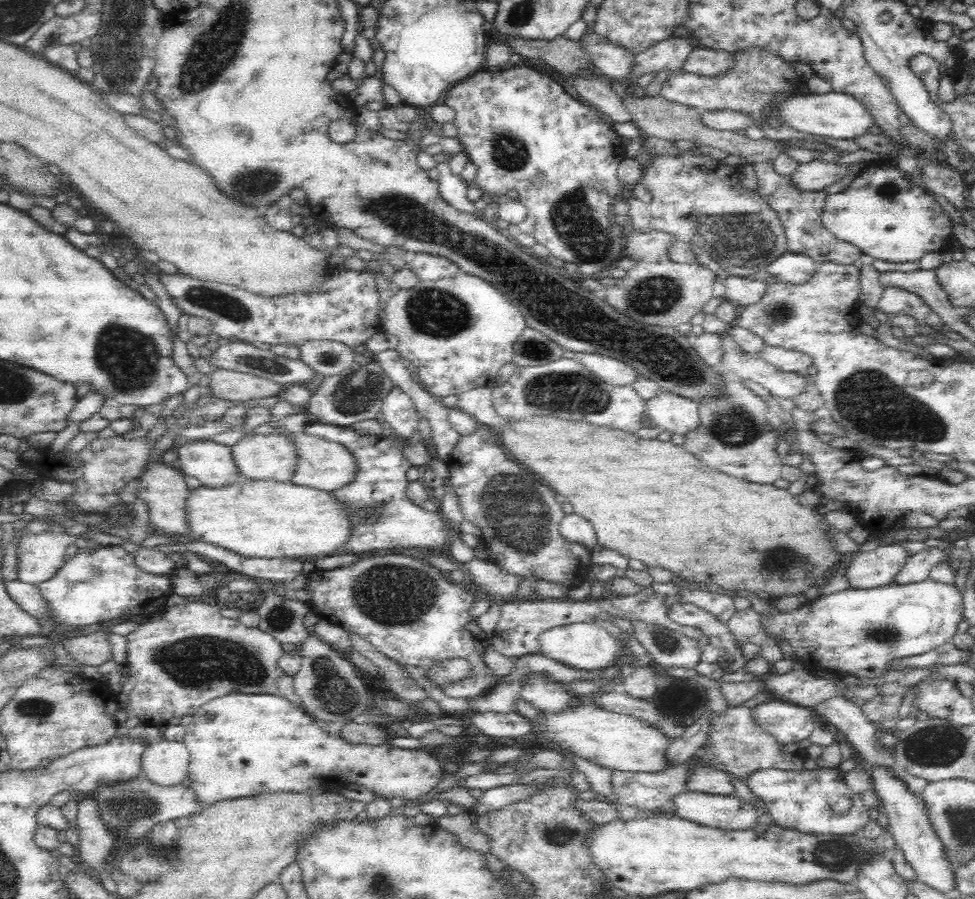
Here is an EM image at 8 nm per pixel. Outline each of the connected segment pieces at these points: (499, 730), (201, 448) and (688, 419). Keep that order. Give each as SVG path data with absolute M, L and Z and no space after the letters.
M476 712L473 713L469 724L476 727L476 732L480 732L486 736L494 736L494 738L518 738L524 734L530 734L533 731L533 722L516 712Z
M208 439L179 441L177 452L179 453L175 467L186 476L197 478L204 486L226 486L230 482L236 482L242 478L236 463L232 458L232 449Z
M659 388L652 399L644 402L644 416L661 431L686 434L698 426L698 402Z

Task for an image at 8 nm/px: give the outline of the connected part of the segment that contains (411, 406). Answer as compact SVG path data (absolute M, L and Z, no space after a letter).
M394 386L384 398L379 419L388 424L400 439L409 439L417 430L419 412L412 399L402 389Z

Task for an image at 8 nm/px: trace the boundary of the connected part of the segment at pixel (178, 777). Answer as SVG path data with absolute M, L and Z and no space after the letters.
M152 741L140 756L142 777L158 786L174 786L187 778L190 753L183 742Z

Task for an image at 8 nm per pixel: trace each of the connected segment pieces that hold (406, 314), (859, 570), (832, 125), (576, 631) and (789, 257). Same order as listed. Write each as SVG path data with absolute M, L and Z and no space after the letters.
M460 270L460 272L457 272L454 276L448 276L448 278L440 278L440 280L436 281L419 281L419 283L410 290L399 289L391 296L385 305L384 324L382 327L386 333L394 334L394 336L398 338L396 350L400 358L412 368L414 378L418 380L421 386L434 397L434 399L440 401L447 396L464 394L464 392L469 392L479 386L489 386L501 366L511 362L514 342L516 342L518 334L526 327L526 321L524 321L524 315L518 308L512 306L508 298L504 298L502 293L498 292L492 284L488 284L488 282L484 282L482 278L478 278L473 274L466 274Z
M898 543L880 544L874 550L853 554L846 577L852 588L879 588L894 584L896 575L912 555Z
M830 91L825 94L806 92L802 95L789 95L789 98L777 105L776 115L782 124L796 132L836 140L851 140L862 134L877 129L872 116L864 109L858 100L848 94L838 94Z
M574 622L544 630L538 638L543 656L581 670L603 670L612 667L619 658L621 649L616 646L616 638L592 622Z
M787 251L770 263L766 269L770 273L770 280L777 279L782 282L800 284L814 274L814 268L815 261L812 258Z

